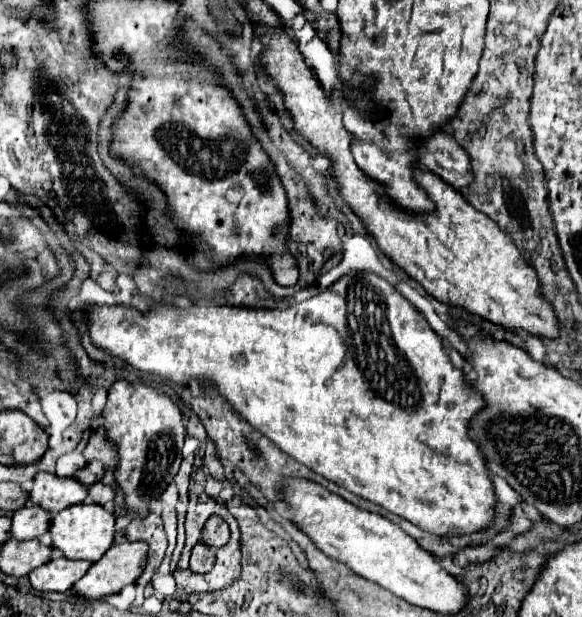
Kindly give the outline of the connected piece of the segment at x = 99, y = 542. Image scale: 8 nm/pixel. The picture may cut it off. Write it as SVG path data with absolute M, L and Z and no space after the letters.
M74 504L72 508L64 508L56 516L52 516L50 522L50 536L52 536L52 546L62 550L66 558L72 560L88 560L96 562L102 558L102 554L110 548L112 538L114 538L114 514L104 510L100 504Z

